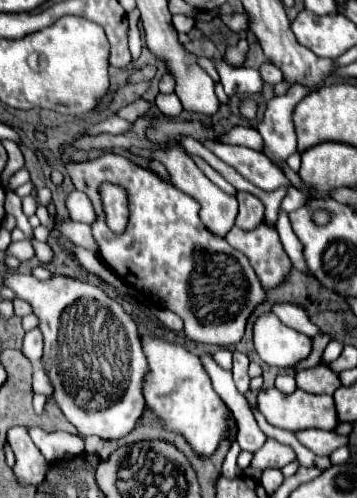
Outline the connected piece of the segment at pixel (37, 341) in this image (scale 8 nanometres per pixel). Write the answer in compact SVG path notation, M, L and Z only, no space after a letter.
M33 329L25 335L23 339L23 347L21 347L21 353L31 361L39 361L41 355L43 355L43 337L41 337L41 331L39 329Z

